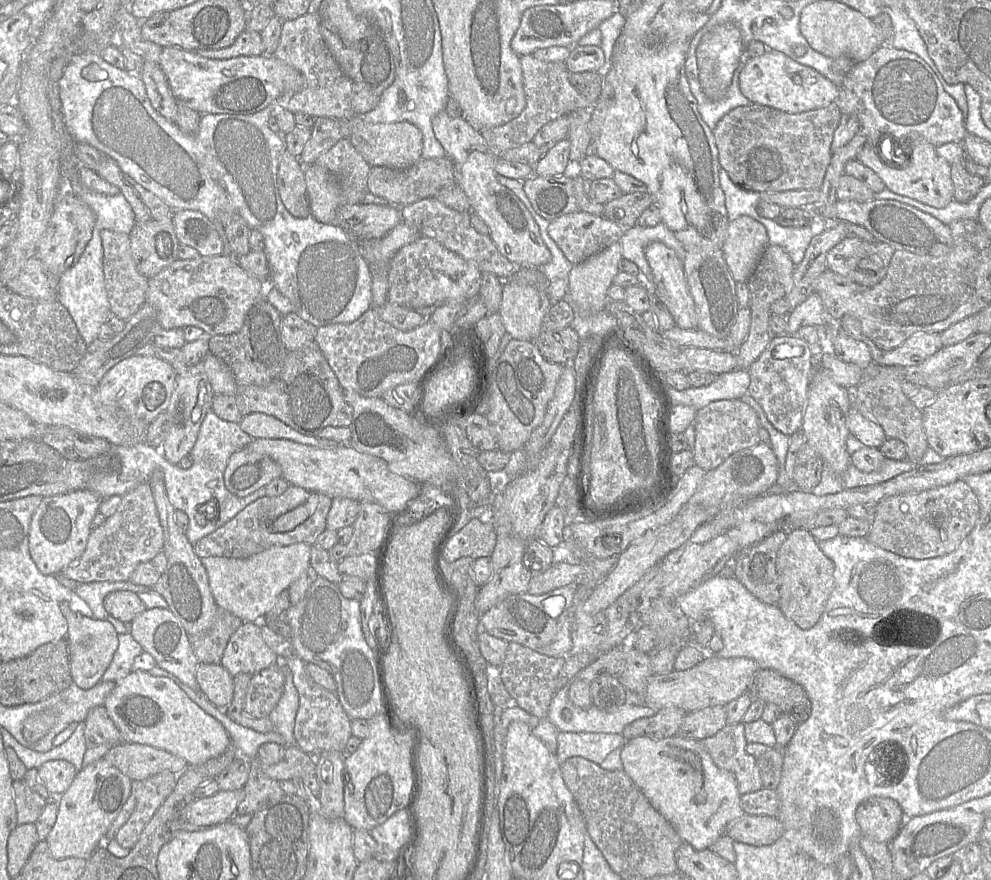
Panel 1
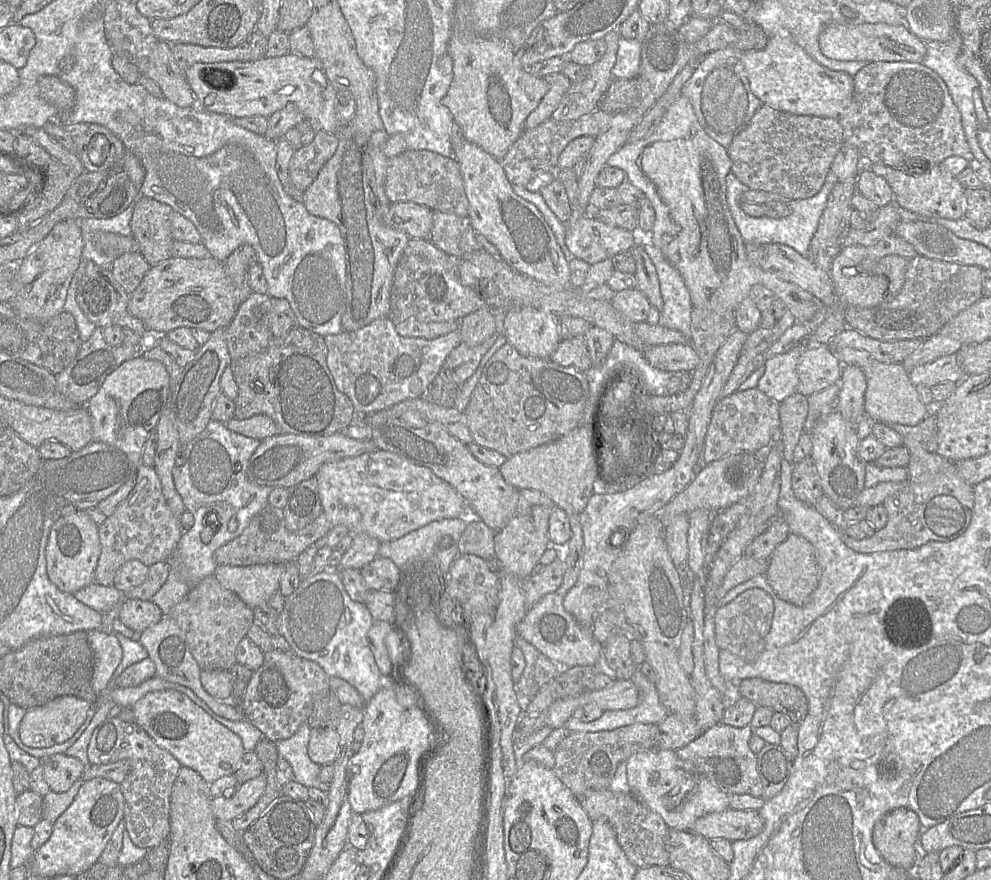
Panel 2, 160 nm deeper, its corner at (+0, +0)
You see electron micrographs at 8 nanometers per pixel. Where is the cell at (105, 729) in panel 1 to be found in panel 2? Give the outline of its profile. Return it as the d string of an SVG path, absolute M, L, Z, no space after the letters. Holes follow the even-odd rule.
M118 716L105 720L95 728L88 745L88 759L92 765L111 764L120 760L127 760L130 763L130 771L120 784L124 798L123 818L129 837L137 847L145 849L156 847L167 840L170 835L170 797L173 784L182 767L180 762L171 753L156 745L140 726L125 722Z

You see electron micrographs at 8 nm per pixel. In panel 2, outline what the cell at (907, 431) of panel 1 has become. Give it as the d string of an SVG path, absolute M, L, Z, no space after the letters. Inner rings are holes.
M935 407L915 426L889 425L902 438L910 453L908 475L904 487L887 497L882 506L887 513L887 523L865 539L853 539L840 528L843 542L859 553L916 549L929 542L949 542L960 536L969 526L974 505L974 487L959 476L956 464L936 452L928 450L928 443L936 437Z

